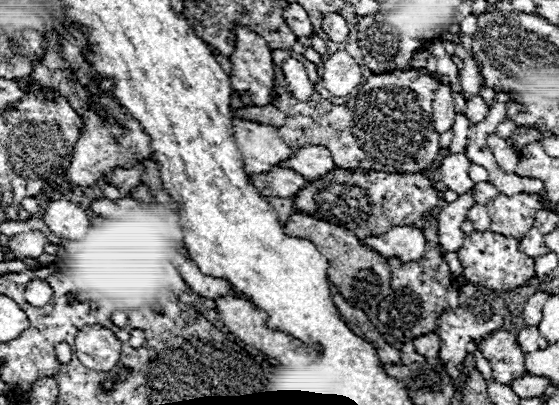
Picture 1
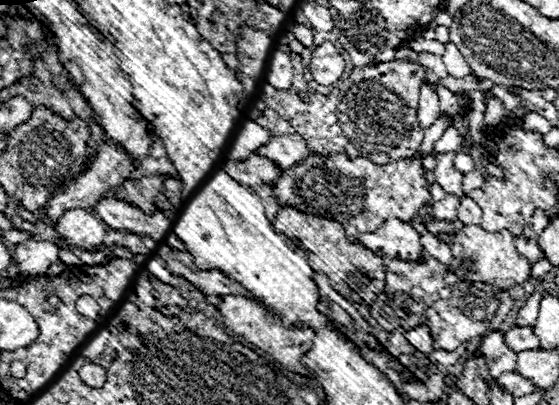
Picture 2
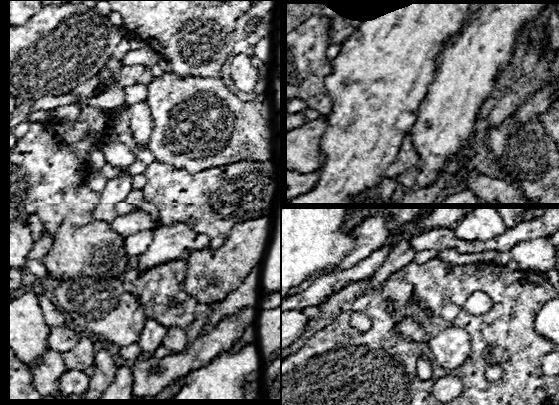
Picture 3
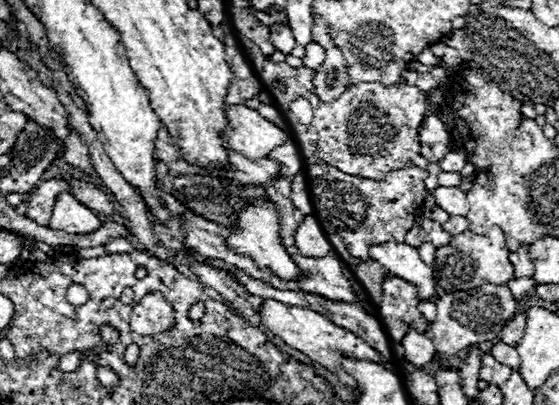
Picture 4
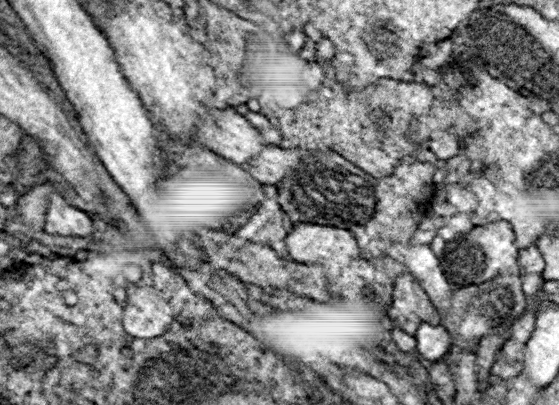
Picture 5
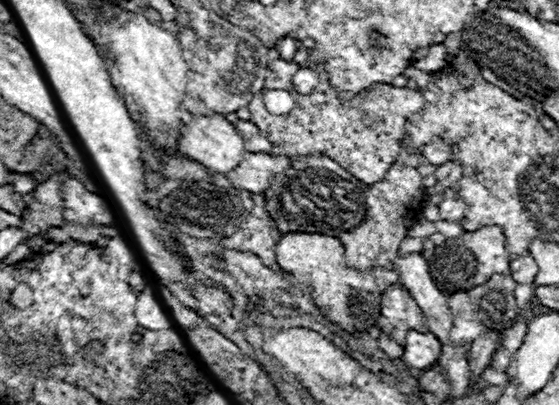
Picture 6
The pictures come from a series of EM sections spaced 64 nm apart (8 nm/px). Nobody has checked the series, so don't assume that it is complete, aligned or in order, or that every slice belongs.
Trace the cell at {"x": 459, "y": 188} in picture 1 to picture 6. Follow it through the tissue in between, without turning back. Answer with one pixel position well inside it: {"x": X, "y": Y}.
{"x": 452, "y": 210}

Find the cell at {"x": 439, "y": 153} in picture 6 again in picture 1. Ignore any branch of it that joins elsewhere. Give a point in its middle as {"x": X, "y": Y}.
{"x": 444, "y": 104}

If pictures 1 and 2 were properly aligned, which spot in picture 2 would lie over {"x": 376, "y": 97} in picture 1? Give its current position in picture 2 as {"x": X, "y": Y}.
{"x": 361, "y": 87}

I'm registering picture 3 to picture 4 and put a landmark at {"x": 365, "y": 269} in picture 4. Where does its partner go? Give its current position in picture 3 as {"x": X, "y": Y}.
{"x": 205, "y": 257}

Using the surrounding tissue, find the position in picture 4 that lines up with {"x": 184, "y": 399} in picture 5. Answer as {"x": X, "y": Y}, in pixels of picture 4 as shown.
{"x": 193, "y": 395}

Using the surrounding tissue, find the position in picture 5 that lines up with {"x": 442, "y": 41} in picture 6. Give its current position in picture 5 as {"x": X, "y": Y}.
{"x": 448, "y": 37}

